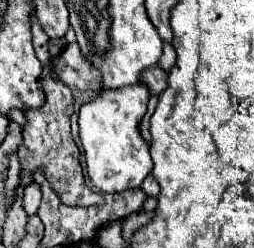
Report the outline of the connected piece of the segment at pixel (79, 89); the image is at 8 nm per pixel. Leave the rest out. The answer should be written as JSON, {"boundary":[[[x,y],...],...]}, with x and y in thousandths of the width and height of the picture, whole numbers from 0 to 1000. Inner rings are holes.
{"boundary":[[[303,169],[264,177],[256,202],[209,234],[209,290],[217,306],[272,347],[287,371],[291,460],[280,468],[280,536],[315,605],[315,657],[331,710],[343,706],[335,617],[311,552],[307,452],[335,411],[358,411],[398,355],[398,290],[366,274],[311,210]]]}

